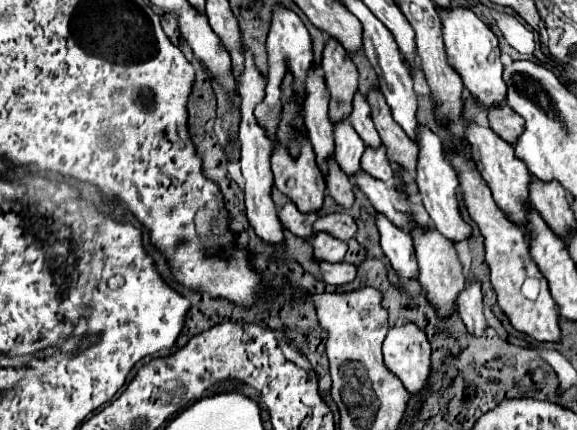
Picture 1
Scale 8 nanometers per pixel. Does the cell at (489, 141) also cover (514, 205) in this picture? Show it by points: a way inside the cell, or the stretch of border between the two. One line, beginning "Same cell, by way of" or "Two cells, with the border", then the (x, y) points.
Same cell, by way of (502, 185)

